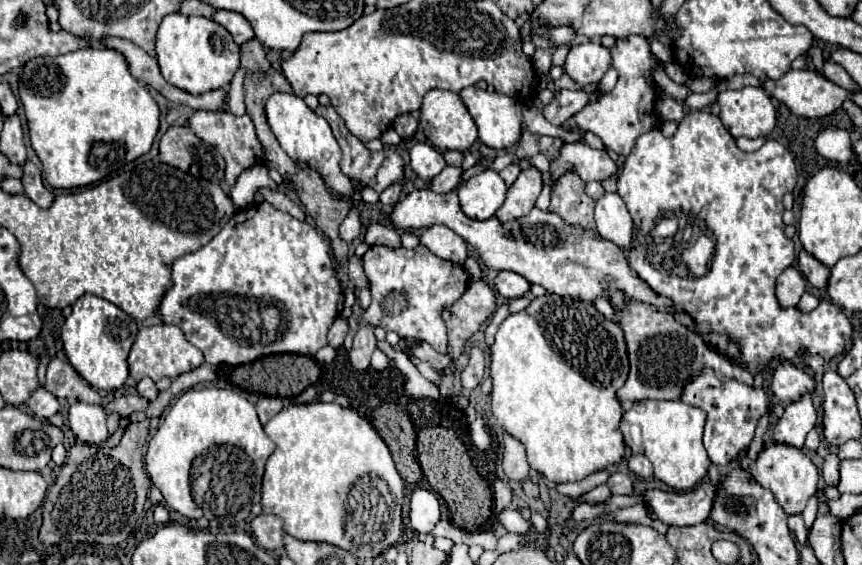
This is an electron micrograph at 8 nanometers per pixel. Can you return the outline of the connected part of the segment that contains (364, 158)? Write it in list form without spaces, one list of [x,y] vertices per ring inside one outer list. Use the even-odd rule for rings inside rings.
[[[317,106],[315,110],[317,116],[325,118],[333,130],[333,136],[337,138],[341,150],[343,150],[343,158],[339,162],[341,172],[361,184],[361,186],[369,186],[369,188],[377,188],[377,168],[381,166],[381,162],[385,160],[385,150],[383,152],[371,152],[369,148],[365,148],[355,136],[349,134],[349,130],[345,128],[343,120],[339,118],[339,114],[335,112],[333,106]]]

